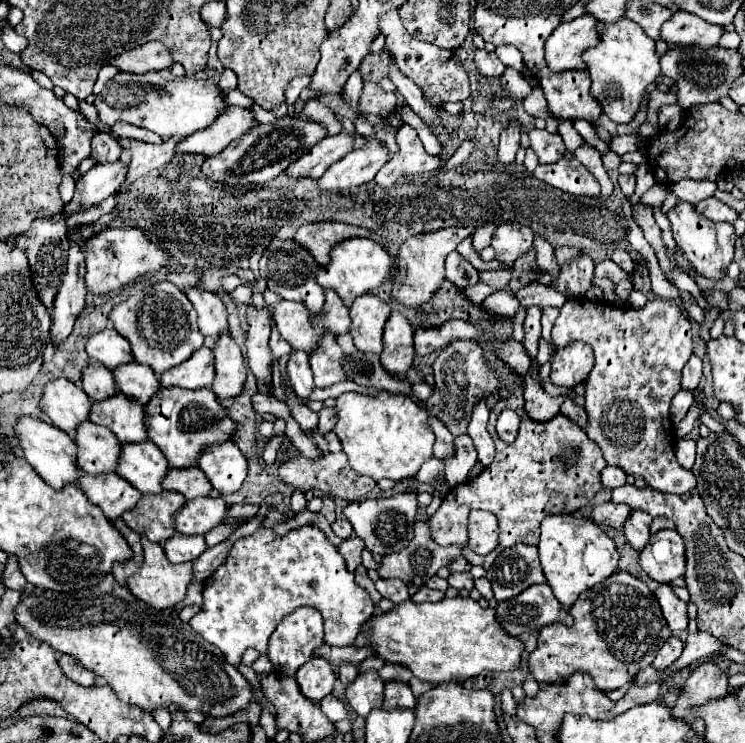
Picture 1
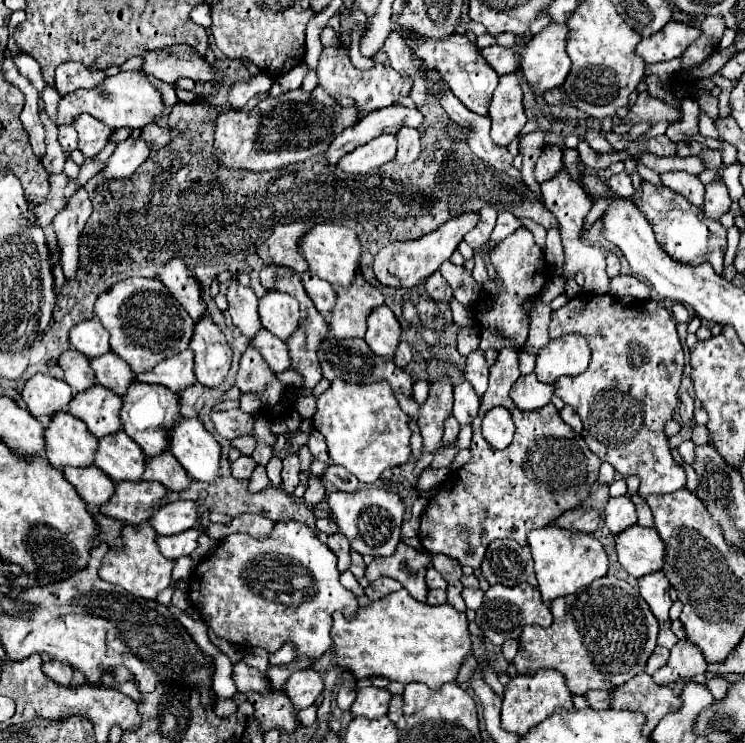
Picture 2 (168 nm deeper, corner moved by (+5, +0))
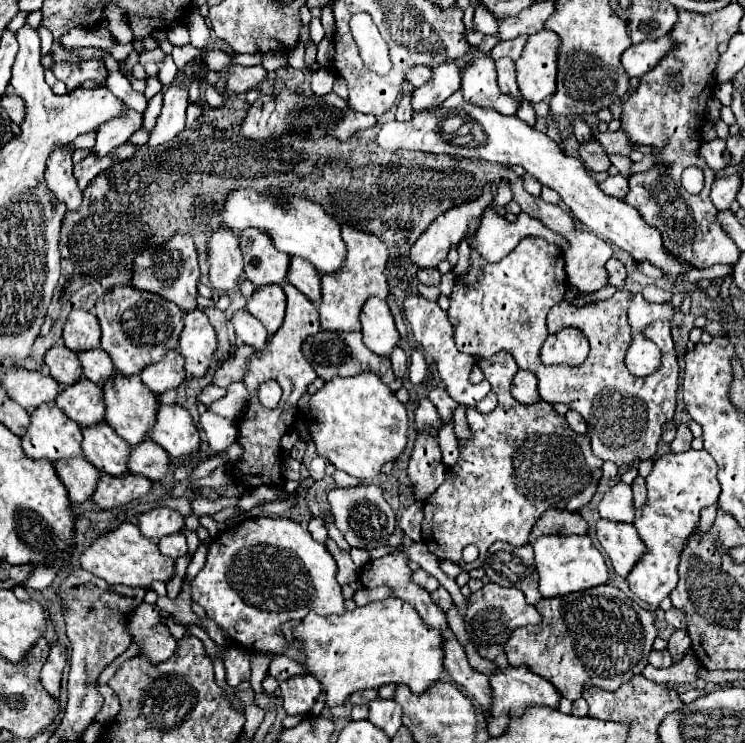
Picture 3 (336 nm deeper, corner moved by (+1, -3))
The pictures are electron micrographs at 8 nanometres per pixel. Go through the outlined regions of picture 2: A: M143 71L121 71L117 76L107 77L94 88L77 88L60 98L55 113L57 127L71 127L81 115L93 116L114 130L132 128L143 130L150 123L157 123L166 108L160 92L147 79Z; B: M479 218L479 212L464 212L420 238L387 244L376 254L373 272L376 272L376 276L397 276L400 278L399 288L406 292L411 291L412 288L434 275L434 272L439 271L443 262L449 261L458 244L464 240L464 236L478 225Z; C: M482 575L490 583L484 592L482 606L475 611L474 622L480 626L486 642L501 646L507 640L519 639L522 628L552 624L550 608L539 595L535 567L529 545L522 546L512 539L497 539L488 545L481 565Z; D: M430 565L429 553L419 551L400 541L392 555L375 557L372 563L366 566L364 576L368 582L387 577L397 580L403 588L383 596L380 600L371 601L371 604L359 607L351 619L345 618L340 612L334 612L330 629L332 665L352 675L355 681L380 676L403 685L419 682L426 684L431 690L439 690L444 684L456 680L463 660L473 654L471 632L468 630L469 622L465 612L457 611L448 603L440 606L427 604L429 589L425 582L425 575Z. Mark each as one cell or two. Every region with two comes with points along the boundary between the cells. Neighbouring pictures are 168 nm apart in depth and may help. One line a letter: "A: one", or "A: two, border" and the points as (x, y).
A: one
B: one
C: two, border (490, 585), (501, 583), (511, 586), (524, 582), (536, 587)
D: two, border (403, 588), (418, 602), (426, 603)

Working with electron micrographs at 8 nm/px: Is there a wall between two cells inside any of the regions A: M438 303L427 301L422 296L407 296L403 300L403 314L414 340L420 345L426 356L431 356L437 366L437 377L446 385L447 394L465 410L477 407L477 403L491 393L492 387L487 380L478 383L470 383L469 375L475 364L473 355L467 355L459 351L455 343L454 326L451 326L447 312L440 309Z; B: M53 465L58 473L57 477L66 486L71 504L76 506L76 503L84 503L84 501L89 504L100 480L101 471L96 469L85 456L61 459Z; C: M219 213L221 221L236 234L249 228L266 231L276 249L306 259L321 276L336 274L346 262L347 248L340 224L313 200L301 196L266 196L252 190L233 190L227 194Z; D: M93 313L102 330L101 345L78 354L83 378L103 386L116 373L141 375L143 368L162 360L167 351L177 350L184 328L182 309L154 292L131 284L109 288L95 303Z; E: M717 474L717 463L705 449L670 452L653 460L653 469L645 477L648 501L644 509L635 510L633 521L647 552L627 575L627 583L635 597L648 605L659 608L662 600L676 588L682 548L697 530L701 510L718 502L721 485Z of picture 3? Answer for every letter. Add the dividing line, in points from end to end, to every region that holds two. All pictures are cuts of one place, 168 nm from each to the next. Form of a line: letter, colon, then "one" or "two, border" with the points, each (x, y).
A: one
B: one
C: one
D: two, border (100, 346), (109, 356), (117, 372)
E: one

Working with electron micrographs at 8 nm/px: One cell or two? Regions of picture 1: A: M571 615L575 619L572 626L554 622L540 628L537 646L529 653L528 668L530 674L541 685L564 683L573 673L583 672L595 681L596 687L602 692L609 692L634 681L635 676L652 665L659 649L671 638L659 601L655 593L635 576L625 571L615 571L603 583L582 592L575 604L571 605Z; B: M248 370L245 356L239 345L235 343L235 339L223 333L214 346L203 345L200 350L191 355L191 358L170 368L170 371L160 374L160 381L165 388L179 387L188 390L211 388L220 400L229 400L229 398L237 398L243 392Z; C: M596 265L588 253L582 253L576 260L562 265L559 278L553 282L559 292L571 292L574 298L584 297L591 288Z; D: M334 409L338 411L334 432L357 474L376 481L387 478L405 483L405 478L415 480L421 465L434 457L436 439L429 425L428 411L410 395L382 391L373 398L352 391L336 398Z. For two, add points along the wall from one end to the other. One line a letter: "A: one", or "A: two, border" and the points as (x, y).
A: one
B: two, border (212, 347), (214, 377), (210, 387)
C: one
D: one

